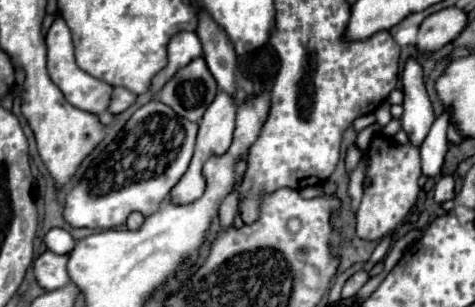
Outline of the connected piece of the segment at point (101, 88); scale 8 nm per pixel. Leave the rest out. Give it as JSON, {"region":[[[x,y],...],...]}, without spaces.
{"region":[[[61,16],[55,18],[51,30],[49,30],[49,58],[47,58],[47,72],[51,76],[51,80],[59,86],[59,90],[63,92],[63,96],[67,98],[69,104],[77,106],[79,110],[91,112],[91,114],[101,114],[107,110],[107,102],[111,98],[111,86],[93,78],[91,74],[83,72],[73,58],[73,42],[71,42],[71,32],[69,26],[65,24],[65,20]]]}

